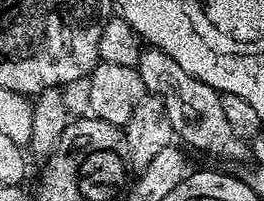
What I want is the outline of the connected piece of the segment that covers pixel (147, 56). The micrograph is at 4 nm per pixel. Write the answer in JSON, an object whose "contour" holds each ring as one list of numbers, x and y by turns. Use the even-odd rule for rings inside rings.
{"contour":[[147,46,138,58,138,72,144,81,147,92,159,99,164,105,164,113,168,113,168,121,172,121,172,129,179,140,183,139,192,147,203,147,206,151,215,151,226,159,247,158,247,140,236,137,224,117,224,108,220,106,222,95,214,91,206,83,196,77,184,73,172,57,155,47]]}

